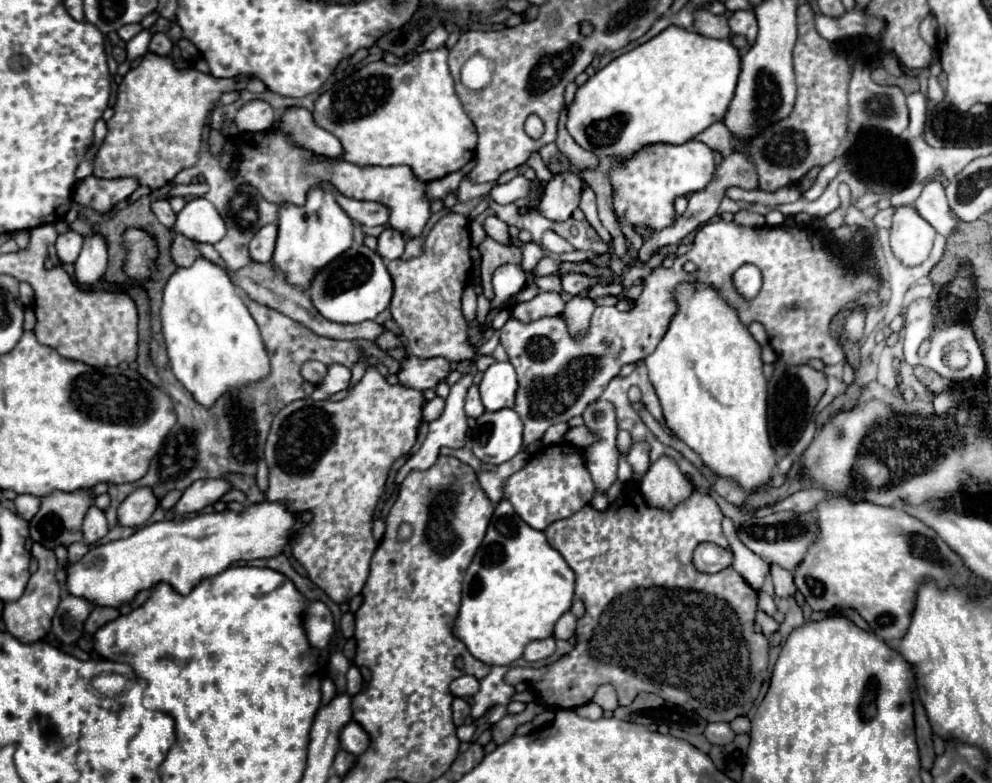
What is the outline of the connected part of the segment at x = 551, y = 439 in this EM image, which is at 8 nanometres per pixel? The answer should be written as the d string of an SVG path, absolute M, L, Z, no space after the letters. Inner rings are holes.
M554 424L554 426L552 426L552 428L548 428L548 432L542 436L542 442L544 442L546 446L560 444L560 442L562 442L562 438L564 438L564 434L566 434L566 430L568 430L568 426L566 426L566 424Z

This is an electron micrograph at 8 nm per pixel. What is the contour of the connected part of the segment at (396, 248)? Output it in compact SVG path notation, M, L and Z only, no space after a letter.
M386 228L380 236L378 236L378 254L384 260L396 260L402 256L404 252L404 236L400 236L400 232L396 232L394 228Z

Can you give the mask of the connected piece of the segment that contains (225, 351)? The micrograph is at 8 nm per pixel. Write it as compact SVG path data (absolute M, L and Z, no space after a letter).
M200 256L192 266L176 268L164 286L160 316L170 368L202 406L210 408L230 388L268 376L270 360L258 326L224 266Z

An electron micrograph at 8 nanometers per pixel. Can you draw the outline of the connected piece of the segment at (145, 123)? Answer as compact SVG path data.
M146 52L144 58L142 58L142 62L140 62L136 68L130 68L128 74L126 74L124 80L122 80L120 94L118 94L118 104L116 104L116 114L108 120L108 134L106 134L106 138L104 138L104 142L102 142L100 150L98 150L98 154L96 154L96 158L94 158L94 176L96 176L96 178L108 178L108 180L110 180L110 178L122 178L122 176L134 176L134 178L140 180L142 186L162 188L162 186L168 184L180 170L190 168L190 166L196 164L196 154L198 154L198 148L200 148L200 142L202 142L202 128L204 128L204 124L206 124L208 112L216 106L216 102L220 100L220 96L222 96L224 92L244 90L248 82L250 82L250 76L234 76L232 80L228 80L228 78L216 78L216 76L212 76L212 74L204 74L204 72L196 70L194 64L188 64L188 68L176 68L172 54L168 54L168 56L156 56L154 52Z

